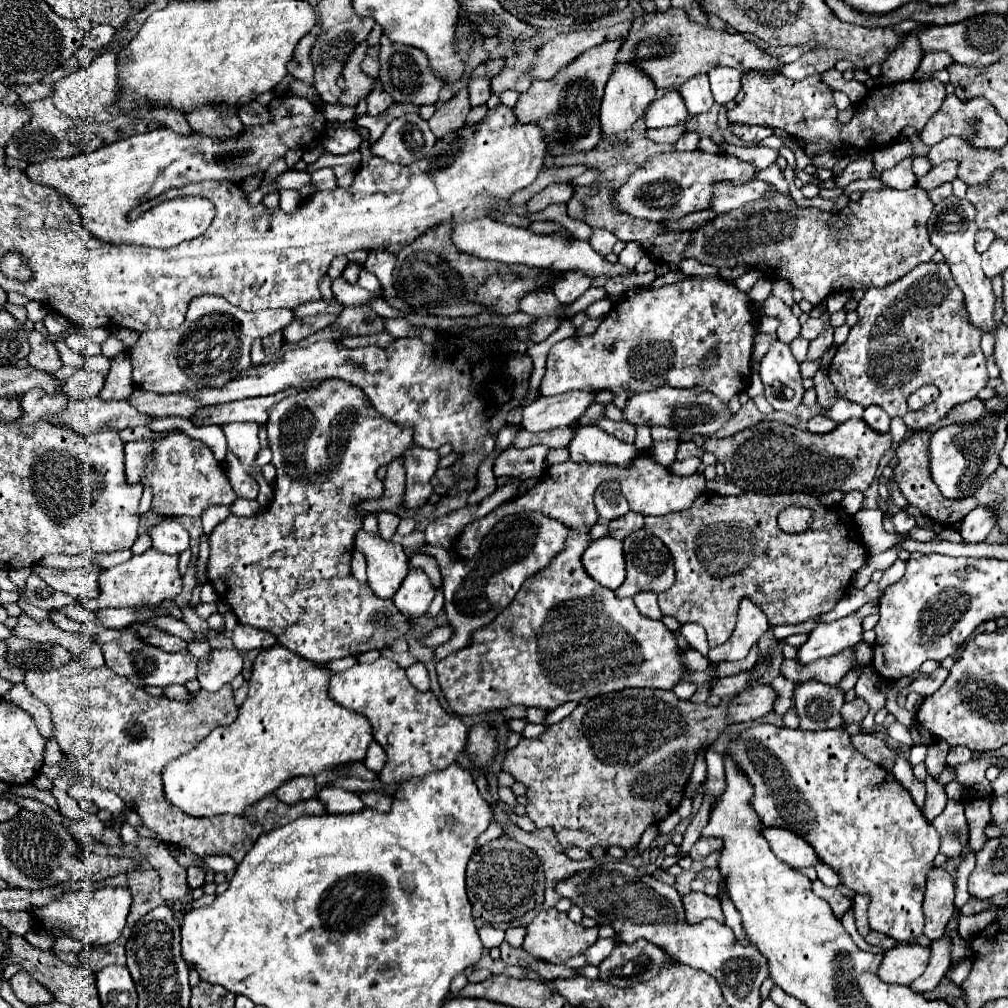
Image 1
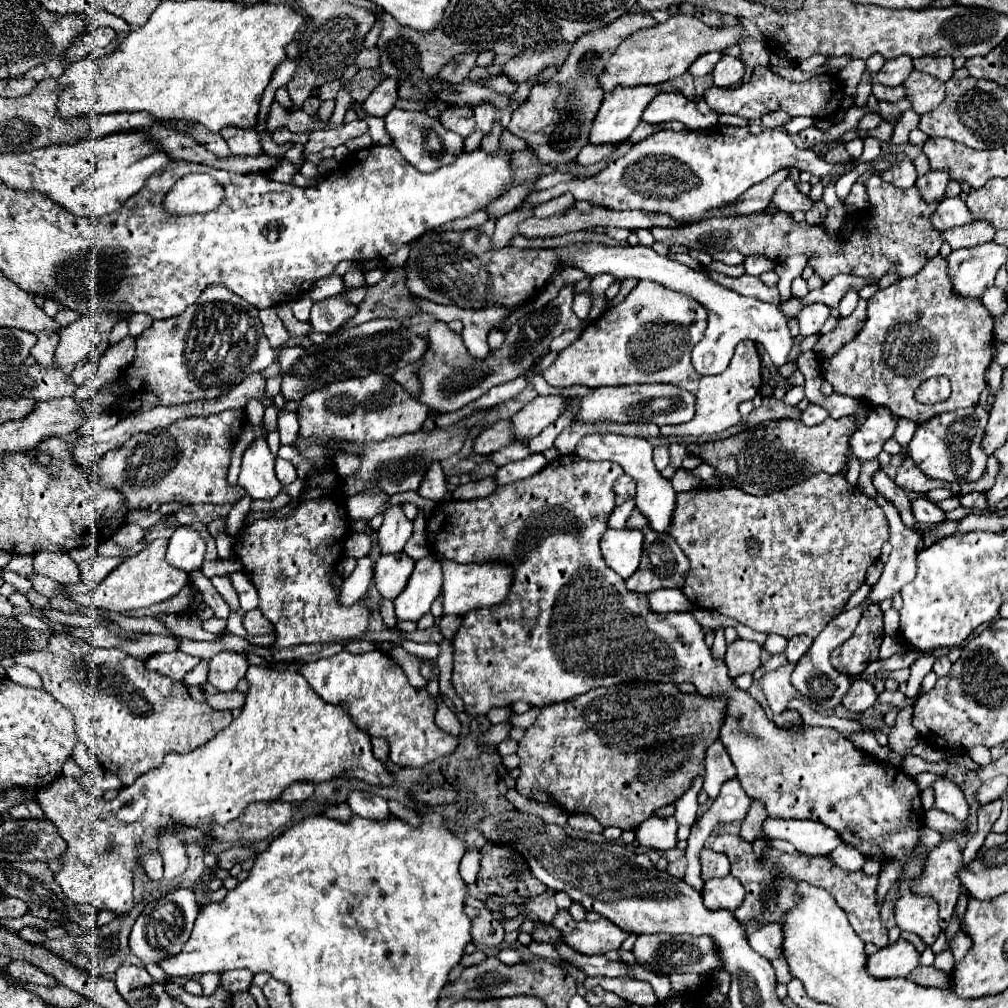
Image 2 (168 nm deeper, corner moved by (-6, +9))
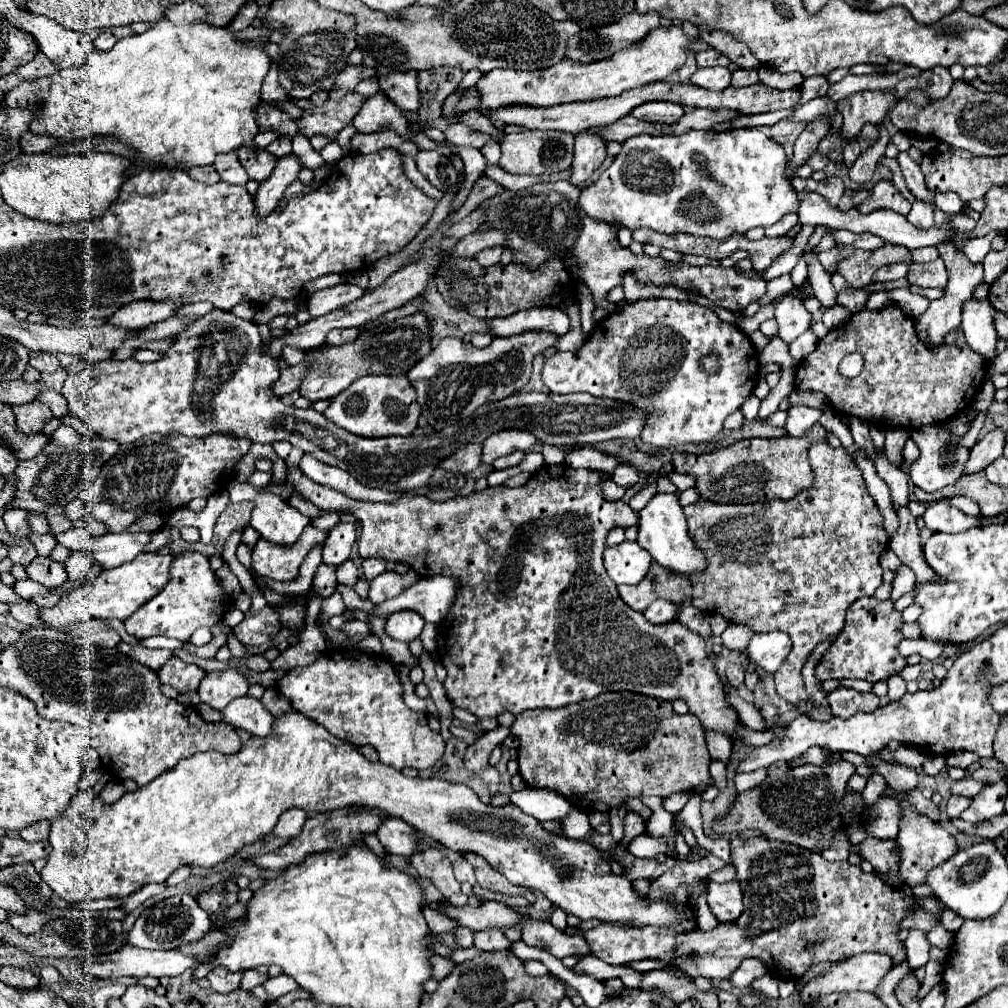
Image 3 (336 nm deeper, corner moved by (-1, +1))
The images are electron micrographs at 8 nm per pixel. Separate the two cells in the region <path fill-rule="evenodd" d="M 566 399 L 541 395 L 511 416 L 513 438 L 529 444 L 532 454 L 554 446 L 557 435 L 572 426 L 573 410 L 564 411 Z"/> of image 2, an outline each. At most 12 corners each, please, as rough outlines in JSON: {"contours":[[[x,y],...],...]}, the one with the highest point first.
{"contours":[[[541,395],[511,416],[513,438],[530,443],[564,412],[566,399]],[[571,409],[530,441],[530,452],[542,454],[554,446],[557,435],[572,426]]]}

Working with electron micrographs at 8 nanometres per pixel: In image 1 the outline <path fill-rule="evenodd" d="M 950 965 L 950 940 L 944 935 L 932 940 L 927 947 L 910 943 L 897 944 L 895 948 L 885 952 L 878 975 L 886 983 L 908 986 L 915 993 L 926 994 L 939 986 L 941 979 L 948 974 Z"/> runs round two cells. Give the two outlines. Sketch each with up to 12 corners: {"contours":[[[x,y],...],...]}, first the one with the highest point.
{"contours":[[[950,940],[931,942],[923,975],[908,987],[915,993],[935,990],[950,970]],[[897,944],[878,975],[908,986],[930,963],[931,946]]]}

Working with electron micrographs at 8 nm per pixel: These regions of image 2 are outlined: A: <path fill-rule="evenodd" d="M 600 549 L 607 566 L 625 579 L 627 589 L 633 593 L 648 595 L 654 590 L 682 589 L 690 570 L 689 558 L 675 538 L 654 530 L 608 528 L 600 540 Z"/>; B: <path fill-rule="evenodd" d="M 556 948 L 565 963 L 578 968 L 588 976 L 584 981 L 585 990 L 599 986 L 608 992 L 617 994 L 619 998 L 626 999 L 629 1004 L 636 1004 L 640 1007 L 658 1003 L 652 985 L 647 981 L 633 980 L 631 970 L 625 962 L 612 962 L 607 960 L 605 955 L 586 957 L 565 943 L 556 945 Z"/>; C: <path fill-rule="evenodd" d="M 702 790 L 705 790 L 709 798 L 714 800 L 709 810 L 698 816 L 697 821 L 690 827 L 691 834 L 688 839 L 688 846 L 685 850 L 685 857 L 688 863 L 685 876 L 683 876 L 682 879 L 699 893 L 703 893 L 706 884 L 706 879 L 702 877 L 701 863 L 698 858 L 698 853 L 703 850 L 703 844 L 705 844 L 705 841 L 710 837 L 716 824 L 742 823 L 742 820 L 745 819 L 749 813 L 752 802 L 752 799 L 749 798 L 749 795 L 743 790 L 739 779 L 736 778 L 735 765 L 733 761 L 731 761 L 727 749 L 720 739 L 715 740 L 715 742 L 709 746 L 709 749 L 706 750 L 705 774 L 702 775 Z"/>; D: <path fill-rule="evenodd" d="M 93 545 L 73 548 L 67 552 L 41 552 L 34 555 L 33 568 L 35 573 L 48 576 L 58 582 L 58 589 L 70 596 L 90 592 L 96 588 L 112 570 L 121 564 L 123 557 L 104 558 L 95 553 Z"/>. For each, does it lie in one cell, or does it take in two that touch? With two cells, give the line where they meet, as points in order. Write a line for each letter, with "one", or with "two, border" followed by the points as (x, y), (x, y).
A: two, border (644, 531), (639, 565), (625, 579)
B: two, border (588, 977), (621, 976), (632, 979)
C: two, border (735, 777), (731, 777), (720, 786), (718, 794), (714, 799)
D: two, border (68, 553), (70, 559), (77, 566), (79, 572), (78, 582), (58, 584)

